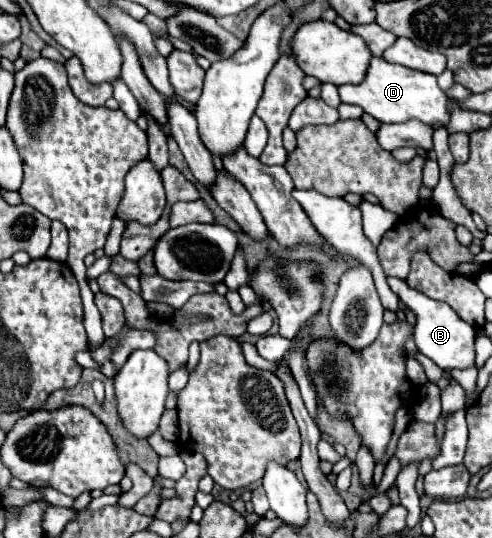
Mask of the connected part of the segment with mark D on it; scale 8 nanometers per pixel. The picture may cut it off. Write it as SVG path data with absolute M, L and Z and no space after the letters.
M375 56L371 60L365 80L357 86L351 86L351 84L339 86L339 96L341 96L341 102L361 106L367 114L371 114L379 122L407 122L407 120L415 118L427 126L433 126L433 124L447 126L449 116L451 116L449 98L439 88L437 76L419 72L419 70L411 70L405 66L389 64L389 62L385 62L385 58L379 58L379 56Z

